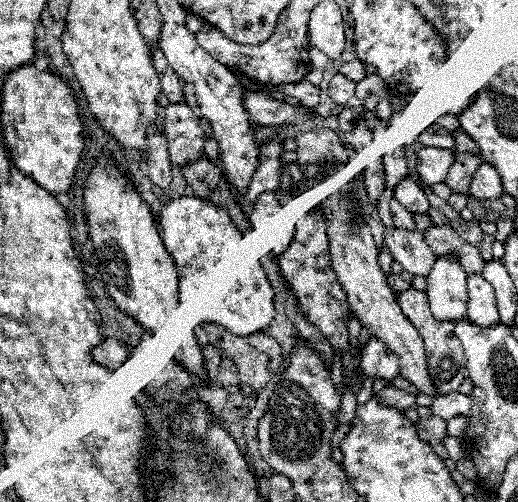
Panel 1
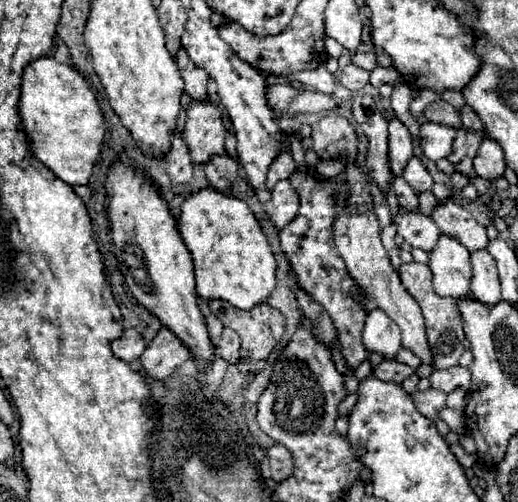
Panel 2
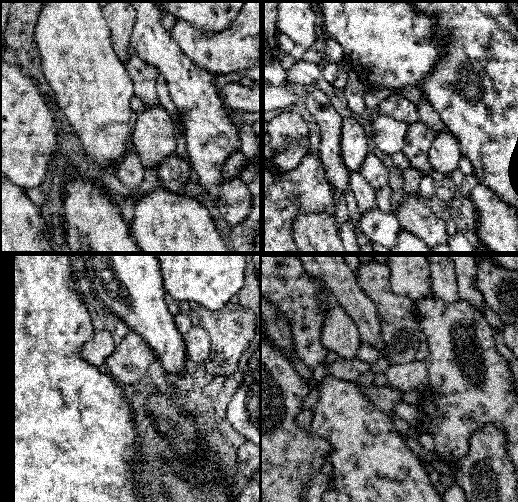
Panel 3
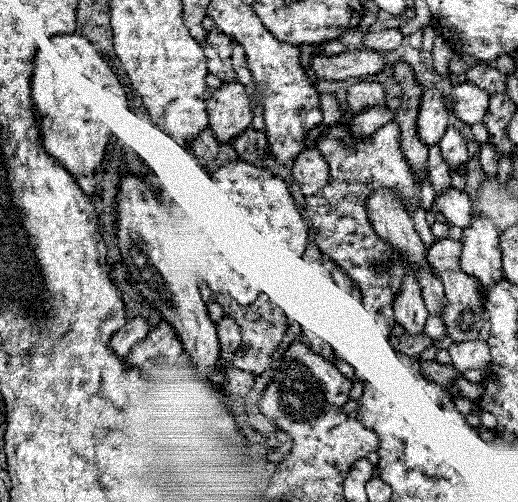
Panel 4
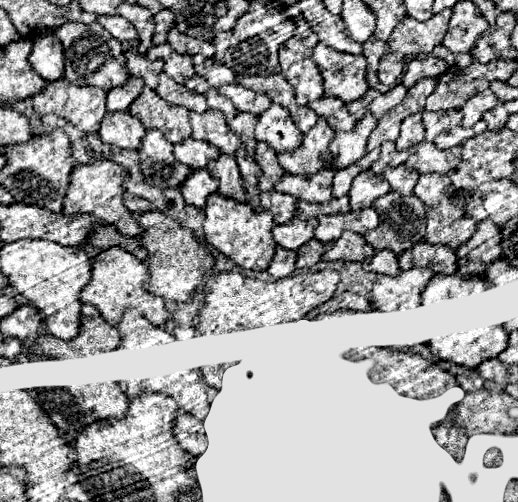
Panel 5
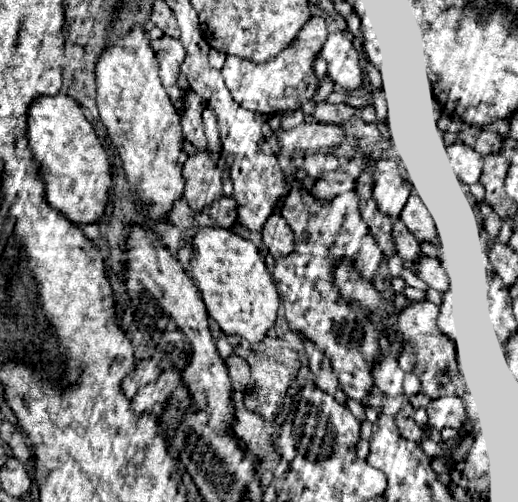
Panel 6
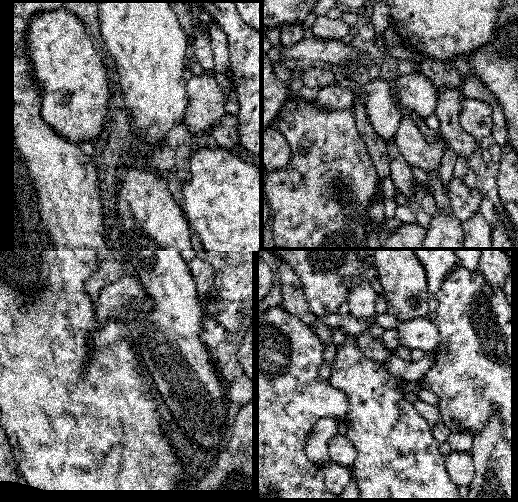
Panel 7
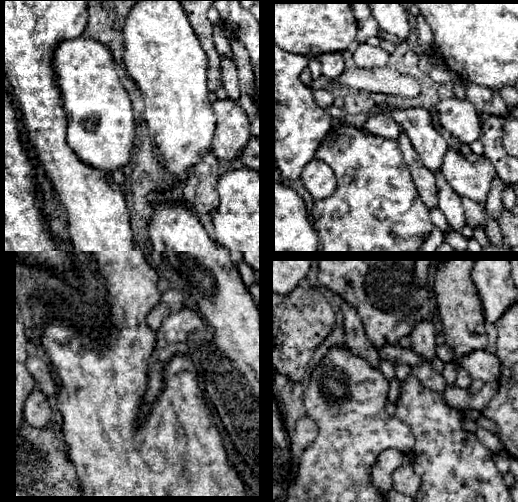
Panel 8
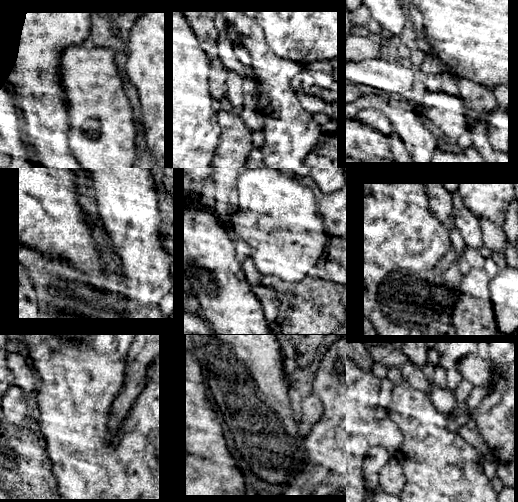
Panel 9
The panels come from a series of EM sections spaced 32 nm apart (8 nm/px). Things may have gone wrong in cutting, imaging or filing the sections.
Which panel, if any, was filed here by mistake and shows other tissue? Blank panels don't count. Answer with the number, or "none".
5

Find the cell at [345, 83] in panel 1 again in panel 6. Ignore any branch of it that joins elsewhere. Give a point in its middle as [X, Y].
[326, 113]

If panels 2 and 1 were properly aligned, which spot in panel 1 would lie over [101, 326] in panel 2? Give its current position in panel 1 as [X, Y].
[82, 333]

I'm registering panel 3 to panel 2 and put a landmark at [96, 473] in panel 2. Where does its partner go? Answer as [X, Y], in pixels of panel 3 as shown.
[69, 476]

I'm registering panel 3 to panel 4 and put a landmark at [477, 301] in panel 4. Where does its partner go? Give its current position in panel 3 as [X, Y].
[411, 323]

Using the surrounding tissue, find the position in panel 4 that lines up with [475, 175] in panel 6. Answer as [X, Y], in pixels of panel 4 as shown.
[478, 117]

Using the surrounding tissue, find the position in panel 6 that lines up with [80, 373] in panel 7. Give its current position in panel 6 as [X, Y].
[119, 474]

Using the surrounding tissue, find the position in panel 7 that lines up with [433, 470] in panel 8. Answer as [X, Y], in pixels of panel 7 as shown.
[369, 439]

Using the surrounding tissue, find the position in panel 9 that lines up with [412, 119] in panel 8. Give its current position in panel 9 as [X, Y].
[401, 111]

